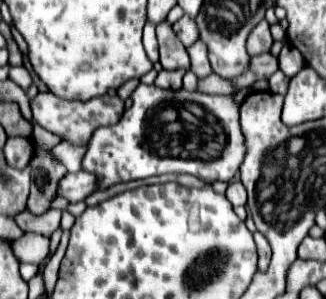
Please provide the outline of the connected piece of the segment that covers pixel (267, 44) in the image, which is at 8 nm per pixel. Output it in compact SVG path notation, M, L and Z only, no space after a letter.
M260 21L254 31L250 33L248 37L248 53L250 57L256 57L256 55L262 55L262 53L268 53L272 47L272 35L270 35L270 25L268 21Z

